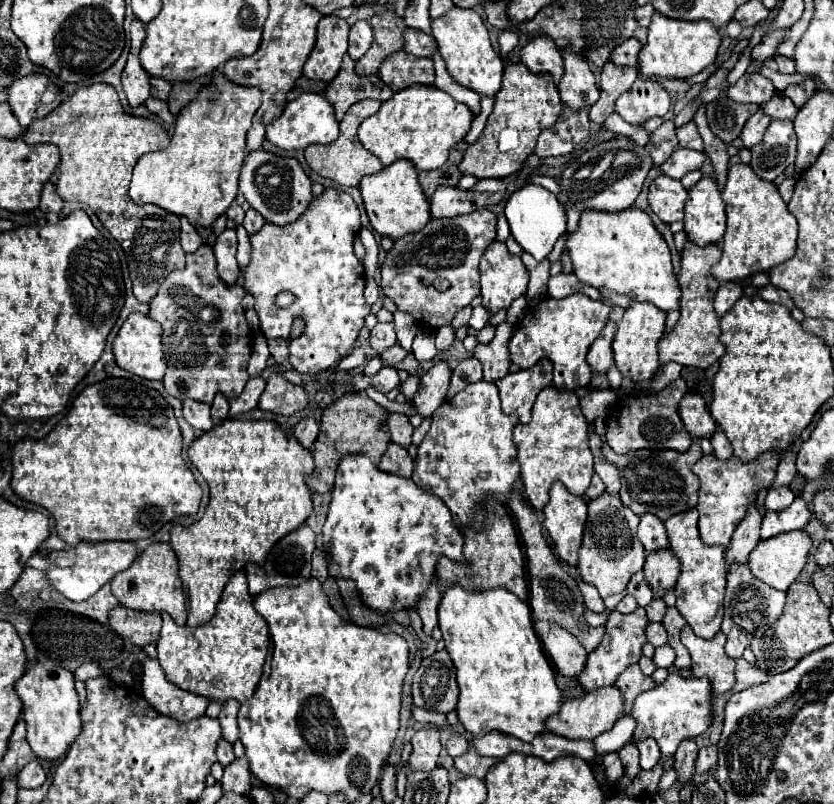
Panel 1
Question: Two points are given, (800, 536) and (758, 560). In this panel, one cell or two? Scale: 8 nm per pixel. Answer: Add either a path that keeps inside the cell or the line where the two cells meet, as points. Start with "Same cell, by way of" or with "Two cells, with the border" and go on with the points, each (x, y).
Same cell, by way of (778, 550)

